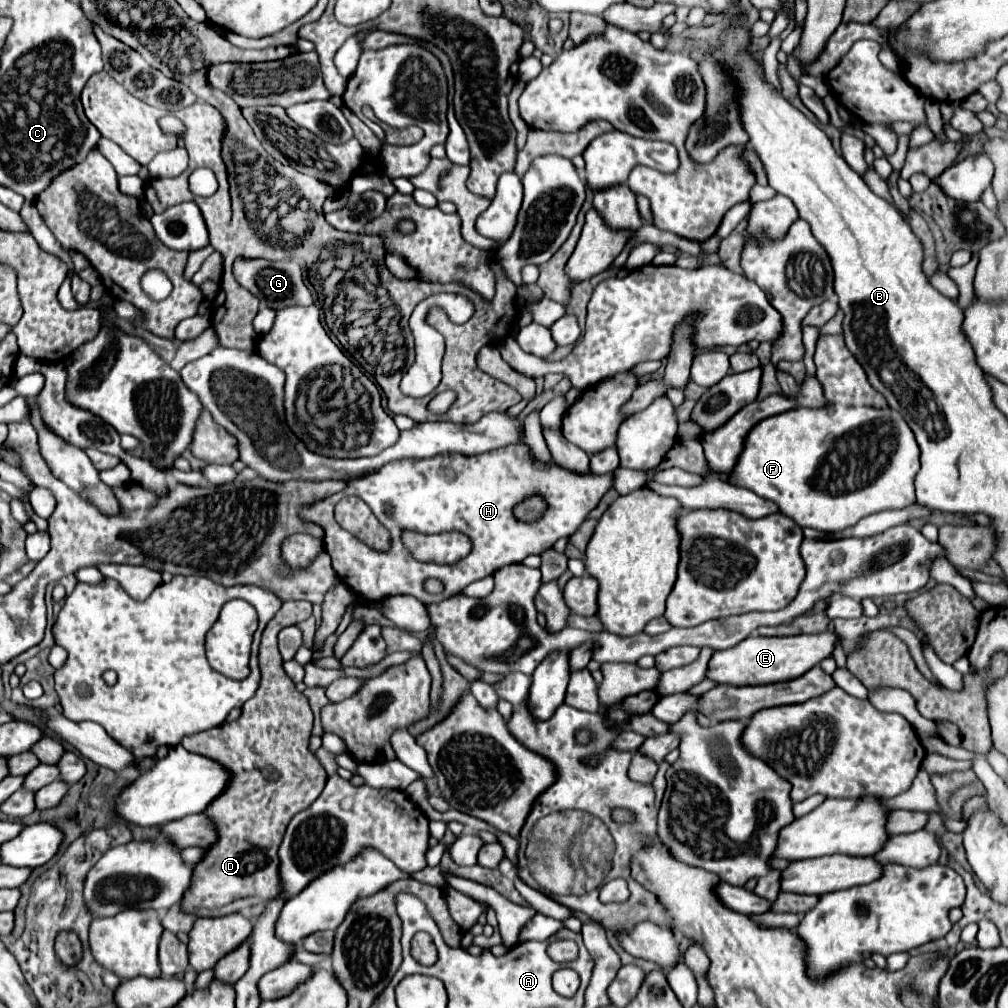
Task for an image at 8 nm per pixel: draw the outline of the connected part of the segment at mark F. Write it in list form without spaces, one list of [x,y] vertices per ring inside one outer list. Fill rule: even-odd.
[[[827,402],[817,410],[795,408],[761,420],[745,440],[745,452],[739,456],[739,462],[731,472],[731,484],[749,488],[757,496],[773,500],[779,510],[793,518],[801,528],[839,532],[869,514],[911,506],[915,502],[913,478],[917,470],[919,446],[899,412],[893,412],[891,408],[877,410]]]

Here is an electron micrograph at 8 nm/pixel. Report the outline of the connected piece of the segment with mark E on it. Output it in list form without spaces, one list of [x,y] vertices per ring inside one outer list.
[[[831,630],[821,634],[799,634],[799,636],[783,636],[783,638],[749,636],[747,640],[739,642],[733,648],[715,652],[713,658],[709,660],[707,678],[715,680],[717,684],[733,684],[733,686],[793,680],[809,672],[809,668],[817,666],[821,660],[833,656],[837,640],[839,640],[839,634]]]

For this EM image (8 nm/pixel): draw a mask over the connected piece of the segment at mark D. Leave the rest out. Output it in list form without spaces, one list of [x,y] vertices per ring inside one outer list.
[[[307,600],[285,602],[263,630],[259,650],[261,686],[257,694],[245,702],[241,716],[235,722],[225,722],[181,740],[185,750],[217,760],[233,774],[227,790],[207,808],[209,818],[219,826],[219,840],[207,850],[205,860],[195,864],[193,884],[181,900],[185,912],[197,916],[227,916],[255,904],[265,904],[281,892],[277,880],[277,850],[285,828],[297,812],[305,810],[321,794],[327,782],[325,768],[309,750],[313,728],[309,700],[283,670],[283,658],[277,650],[279,630],[303,622],[309,616],[311,604]]]

